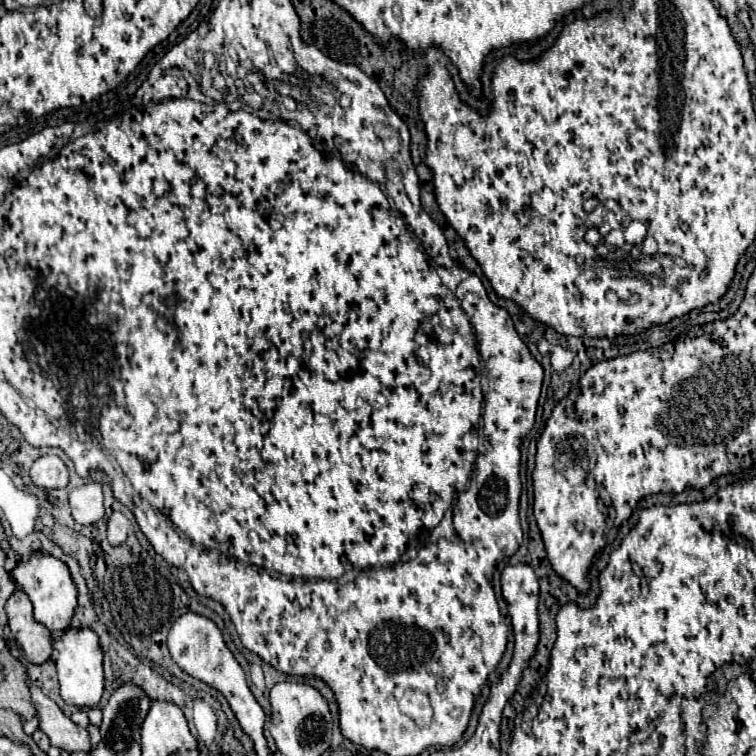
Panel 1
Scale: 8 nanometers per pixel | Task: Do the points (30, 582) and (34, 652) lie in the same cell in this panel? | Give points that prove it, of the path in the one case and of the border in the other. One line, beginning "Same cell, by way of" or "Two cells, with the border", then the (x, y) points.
Two cells, with the border (16, 587), (23, 590), (29, 597), (29, 600), (31, 600), (35, 620), (52, 632)

